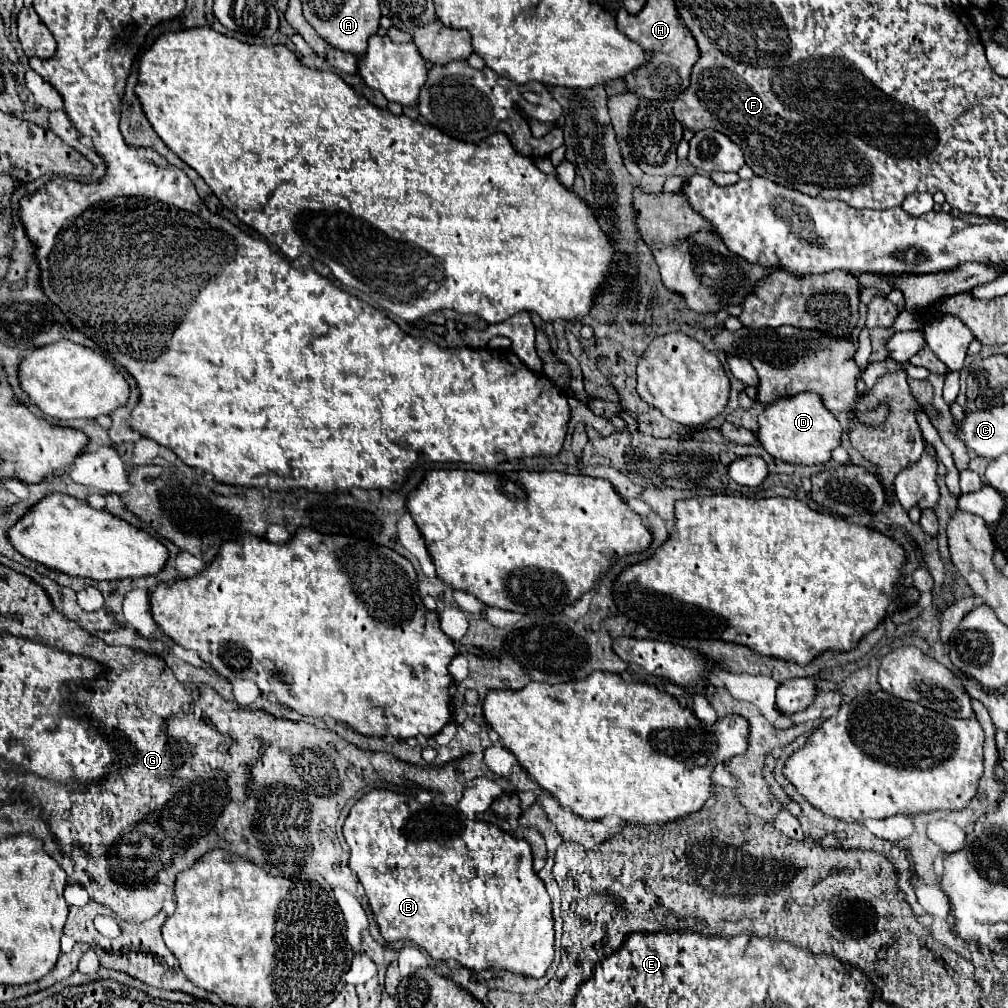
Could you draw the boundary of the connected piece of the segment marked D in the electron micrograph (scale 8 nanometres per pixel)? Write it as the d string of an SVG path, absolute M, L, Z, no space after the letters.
M808 392L768 404L758 414L756 422L758 422L756 438L760 440L764 450L772 458L794 464L794 466L796 464L824 464L830 460L830 452L840 444L842 426L824 408L822 400Z

